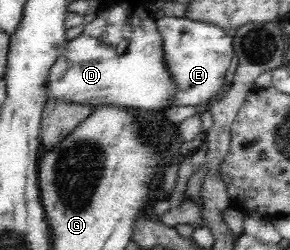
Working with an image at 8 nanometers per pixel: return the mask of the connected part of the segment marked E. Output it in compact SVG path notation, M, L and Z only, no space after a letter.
M166 16L155 22L164 43L165 65L177 86L176 95L168 105L200 105L209 101L222 87L226 70L232 63L231 36L224 28L200 20Z

